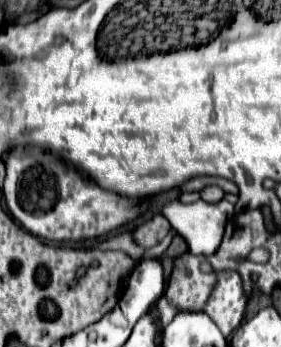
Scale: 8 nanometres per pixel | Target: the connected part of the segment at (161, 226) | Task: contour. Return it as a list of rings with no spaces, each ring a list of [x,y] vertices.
[[[155,215],[153,219],[145,221],[143,225],[139,225],[135,231],[133,231],[133,239],[137,245],[141,245],[143,249],[149,249],[149,247],[155,247],[163,241],[163,237],[167,237],[167,233],[171,231],[169,227],[169,221],[163,217],[163,215]]]

